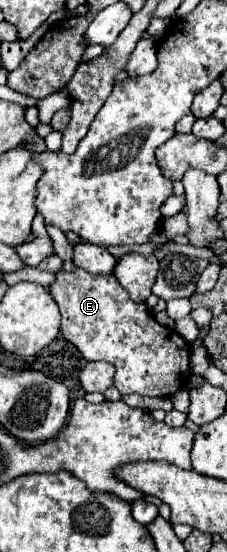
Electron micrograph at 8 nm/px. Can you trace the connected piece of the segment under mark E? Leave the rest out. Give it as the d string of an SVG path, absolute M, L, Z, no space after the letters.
M77 269L73 273L59 271L57 281L49 287L55 293L55 299L61 309L61 335L71 341L87 361L107 361L117 367L115 373L115 387L121 395L137 393L145 397L171 397L177 389L185 387L187 379L191 377L189 369L189 343L175 331L165 325L159 325L153 313L147 309L145 303L135 303L129 299L129 293L121 287L121 283L113 275L91 275L85 269Z

